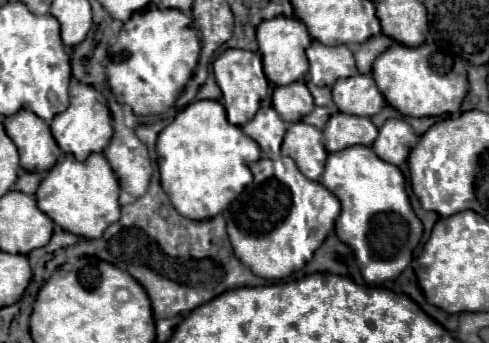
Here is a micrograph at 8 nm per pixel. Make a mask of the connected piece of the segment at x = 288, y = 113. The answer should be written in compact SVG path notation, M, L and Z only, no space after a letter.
M296 81L296 83L284 85L284 87L276 87L272 105L284 121L294 123L294 121L300 121L302 117L306 117L314 109L314 99L312 99L308 87L304 85L304 81Z

